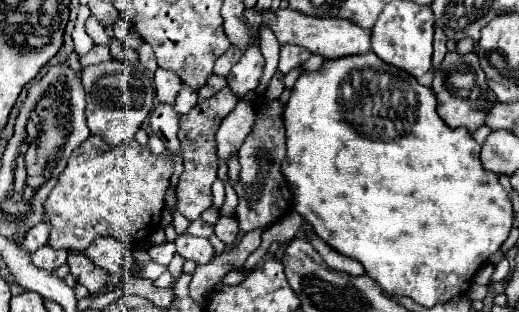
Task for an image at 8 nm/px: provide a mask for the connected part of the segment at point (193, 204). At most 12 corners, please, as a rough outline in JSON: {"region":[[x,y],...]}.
{"region":[[219,90],[179,120],[177,210],[197,220],[217,178],[215,134],[235,108]]}

